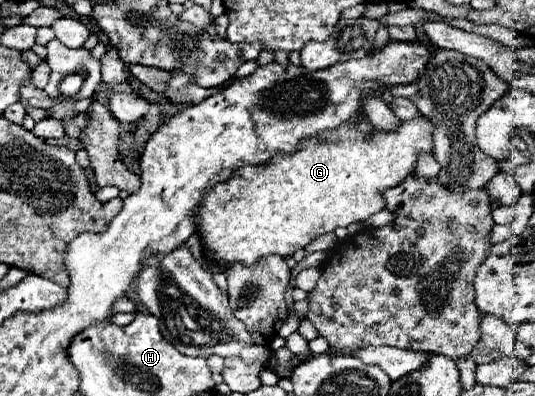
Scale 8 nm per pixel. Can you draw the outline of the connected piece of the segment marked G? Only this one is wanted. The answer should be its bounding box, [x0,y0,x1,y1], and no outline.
[197,115,433,269]

